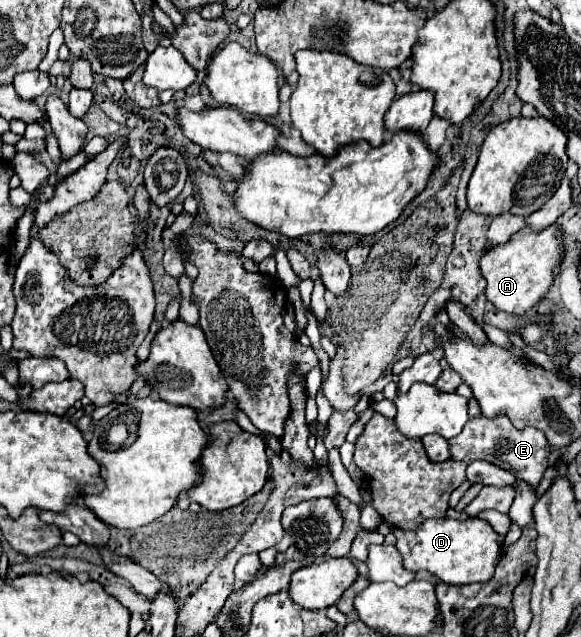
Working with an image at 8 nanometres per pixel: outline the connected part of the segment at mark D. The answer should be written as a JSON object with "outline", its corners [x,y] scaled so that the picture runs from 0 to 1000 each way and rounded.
{"outline":[[[780,813],[735,816],[718,832],[676,832],[676,838],[683,841],[683,863],[690,867],[694,889],[701,895],[735,895],[769,917],[814,917],[845,911],[869,848],[869,841],[852,835],[842,819],[824,813],[804,813],[800,819]]]}

